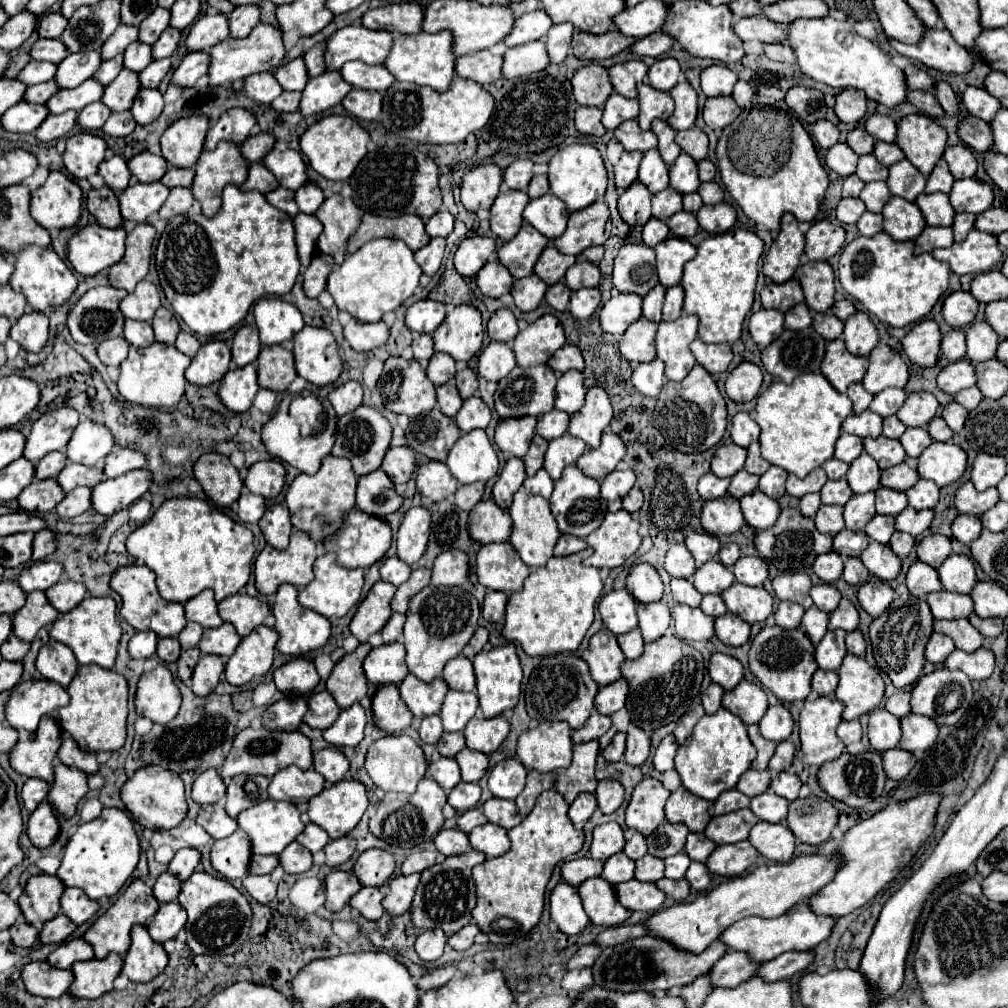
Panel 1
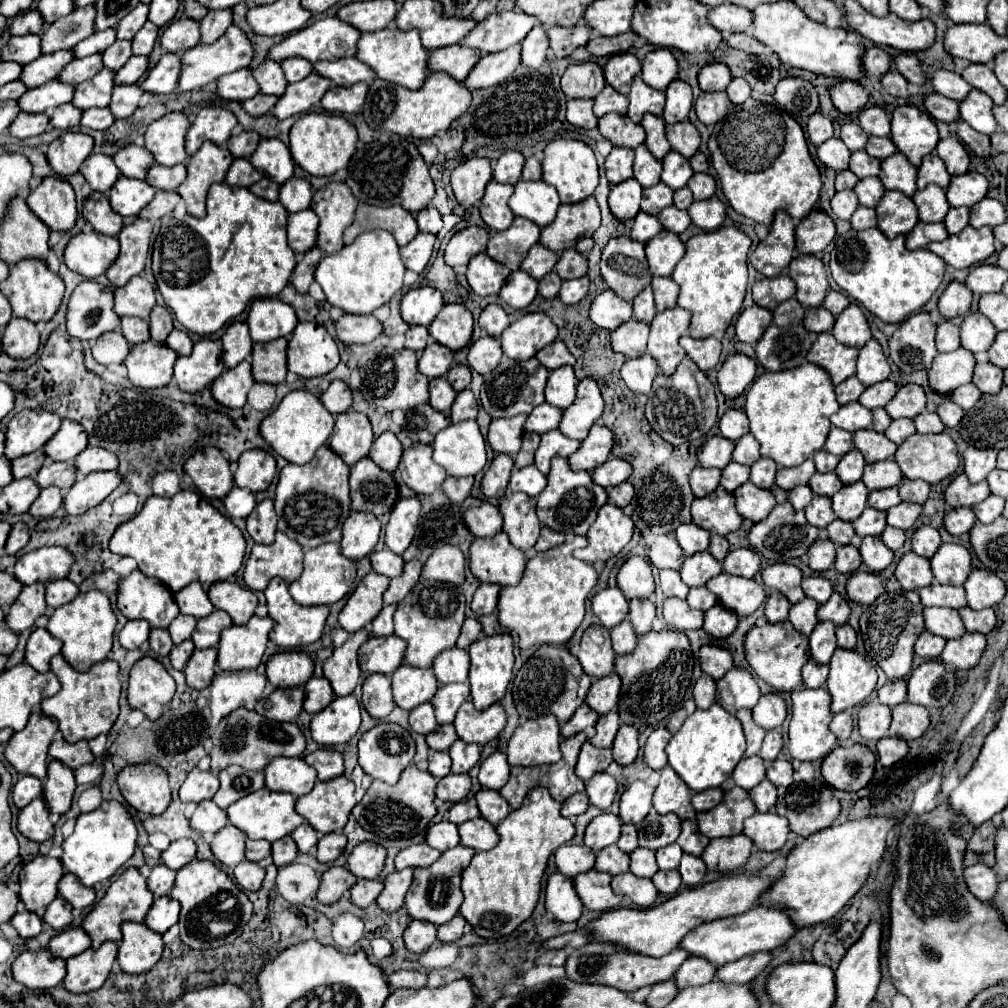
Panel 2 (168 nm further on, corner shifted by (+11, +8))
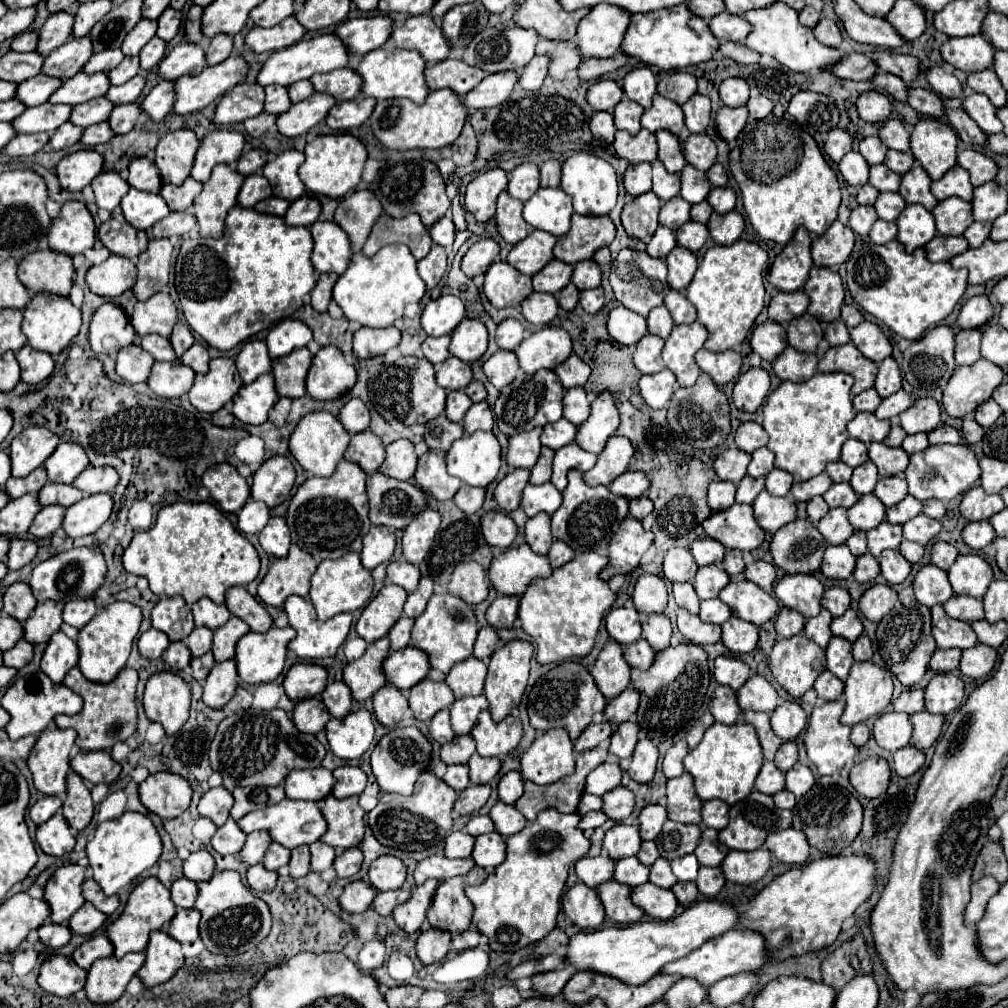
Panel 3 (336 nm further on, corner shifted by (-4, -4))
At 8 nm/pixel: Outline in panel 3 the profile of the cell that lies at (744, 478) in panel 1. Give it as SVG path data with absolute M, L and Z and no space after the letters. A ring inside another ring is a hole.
M745 476L745 478L739 482L737 502L751 504L763 488L765 488L765 478L751 478L751 476Z

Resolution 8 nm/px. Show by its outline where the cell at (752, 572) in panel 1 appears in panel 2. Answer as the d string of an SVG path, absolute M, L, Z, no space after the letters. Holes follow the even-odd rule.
M738 548L730 550L724 558L724 572L742 576L742 578L754 578L760 570L760 556L752 548Z

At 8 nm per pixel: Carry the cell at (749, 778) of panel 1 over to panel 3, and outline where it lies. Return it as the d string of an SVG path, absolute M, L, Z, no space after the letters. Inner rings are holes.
M765 762L757 780L755 780L755 788L763 794L773 796L785 788L785 774L773 762Z

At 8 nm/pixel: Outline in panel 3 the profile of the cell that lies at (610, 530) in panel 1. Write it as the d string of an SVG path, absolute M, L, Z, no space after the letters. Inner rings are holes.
M627 516L621 522L617 534L609 542L611 564L601 572L601 578L607 582L615 574L633 572L651 544L653 544L653 532L647 532L639 520Z

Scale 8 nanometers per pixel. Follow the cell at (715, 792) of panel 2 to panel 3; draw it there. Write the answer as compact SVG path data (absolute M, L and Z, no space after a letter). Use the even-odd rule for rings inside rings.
M721 800L703 802L701 816L703 816L703 826L723 830L727 826L727 822L729 822L729 806L725 802L721 802Z

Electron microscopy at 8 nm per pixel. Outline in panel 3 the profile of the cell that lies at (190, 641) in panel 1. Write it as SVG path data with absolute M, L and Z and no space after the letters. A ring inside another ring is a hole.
M193 628L191 636L187 638L187 646L193 656L203 656L213 642L213 630L207 628Z

